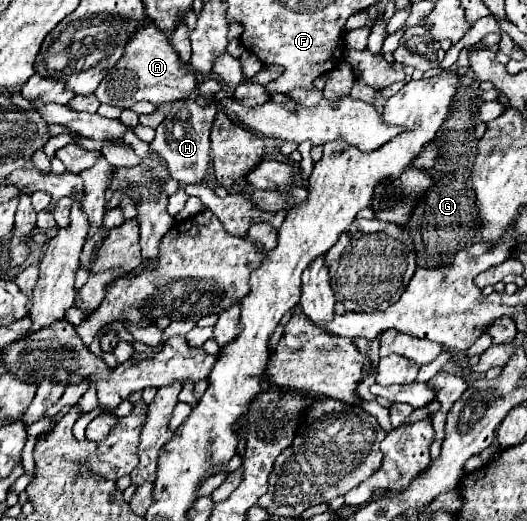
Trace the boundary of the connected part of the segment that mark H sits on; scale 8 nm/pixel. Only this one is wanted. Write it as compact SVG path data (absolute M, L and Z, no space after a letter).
M173 101L169 105L169 111L165 115L165 119L161 121L161 125L157 127L157 135L151 141L151 149L159 151L159 155L167 161L169 165L169 173L171 177L179 183L177 193L173 193L169 197L169 205L167 205L167 213L171 217L175 217L187 203L189 195L185 193L185 187L189 183L199 185L205 179L205 173L209 169L209 161L211 161L211 121L215 121L219 107L215 105L215 101L207 101L205 105L199 105L195 101Z

